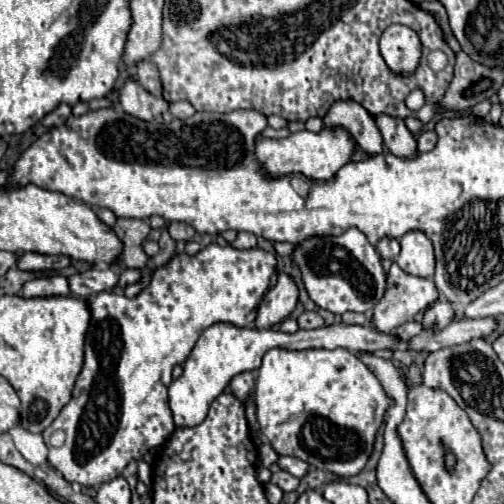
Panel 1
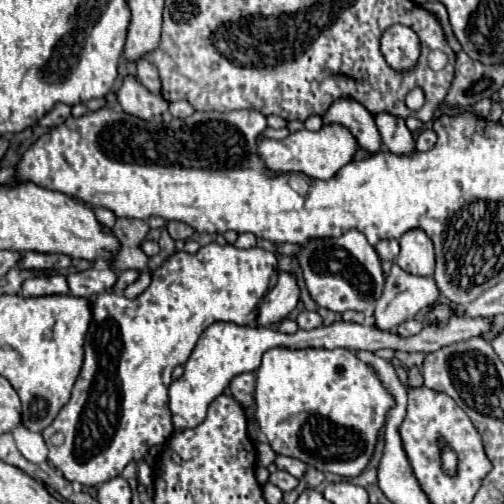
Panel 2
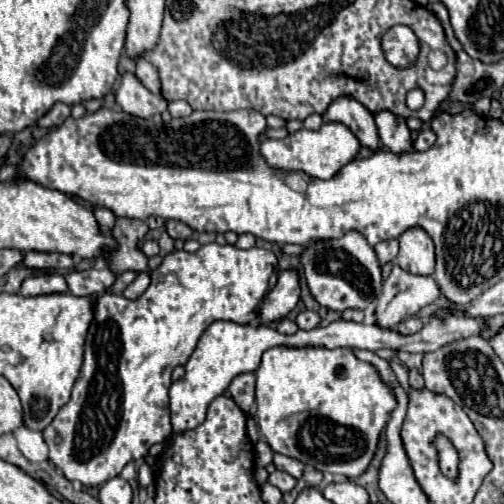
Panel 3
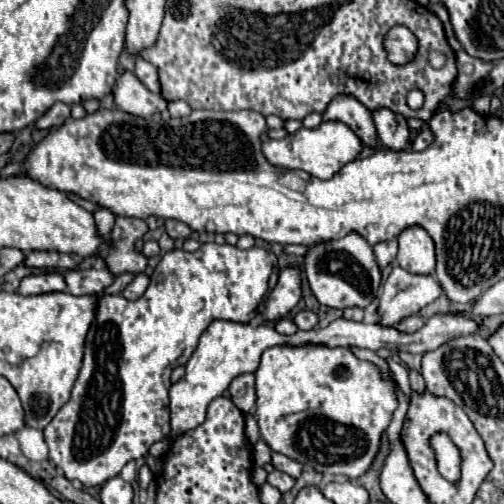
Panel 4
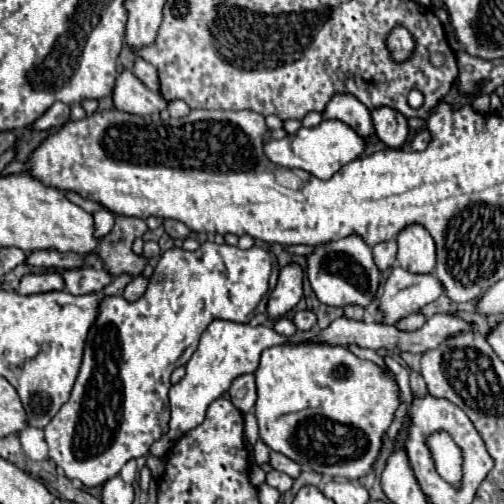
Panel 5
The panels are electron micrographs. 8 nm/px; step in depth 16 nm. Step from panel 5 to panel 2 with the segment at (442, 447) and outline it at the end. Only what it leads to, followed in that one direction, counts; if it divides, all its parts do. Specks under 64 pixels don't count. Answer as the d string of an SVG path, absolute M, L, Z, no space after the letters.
M444 438L438 440L438 448L440 448L440 460L442 460L444 474L454 476L454 474L456 474L456 464L458 464L458 456L456 456L456 452L448 446L448 442L446 442Z

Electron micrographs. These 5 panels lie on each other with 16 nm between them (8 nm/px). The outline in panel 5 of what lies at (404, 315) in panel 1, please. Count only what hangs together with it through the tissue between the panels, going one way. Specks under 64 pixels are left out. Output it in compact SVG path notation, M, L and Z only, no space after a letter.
M394 266L380 296L384 322L396 324L402 316L422 310L442 294L444 286L434 274L412 274L400 266Z

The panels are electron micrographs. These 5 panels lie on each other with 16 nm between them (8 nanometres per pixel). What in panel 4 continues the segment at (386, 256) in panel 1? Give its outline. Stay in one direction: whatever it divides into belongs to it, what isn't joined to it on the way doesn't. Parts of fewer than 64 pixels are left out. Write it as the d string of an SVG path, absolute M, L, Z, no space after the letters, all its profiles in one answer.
M396 240L380 242L380 244L374 246L374 256L376 256L376 264L380 266L380 270L384 270L386 266L396 262L396 252L398 252L398 242Z

